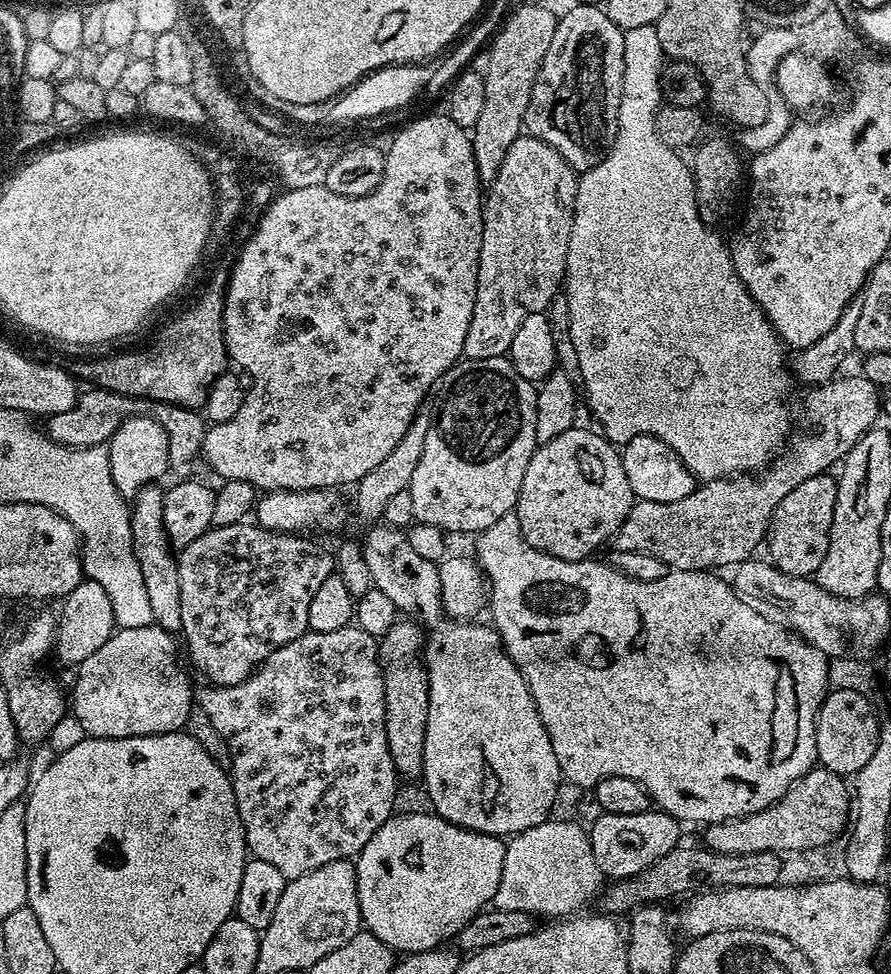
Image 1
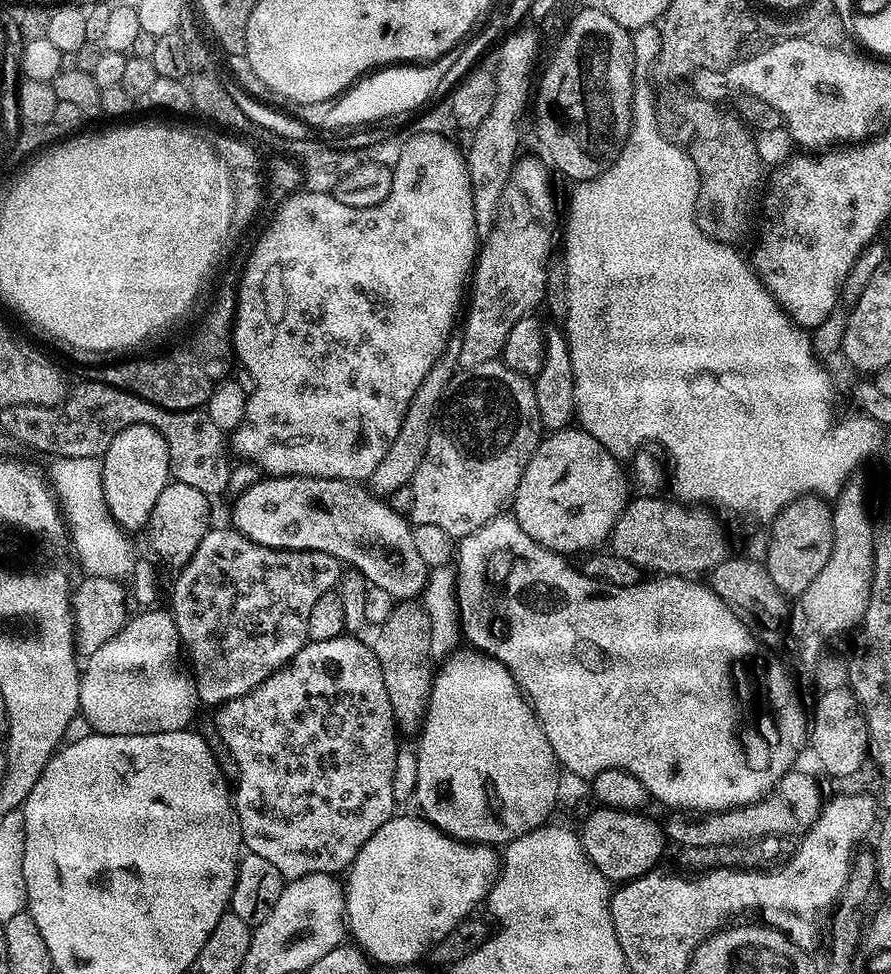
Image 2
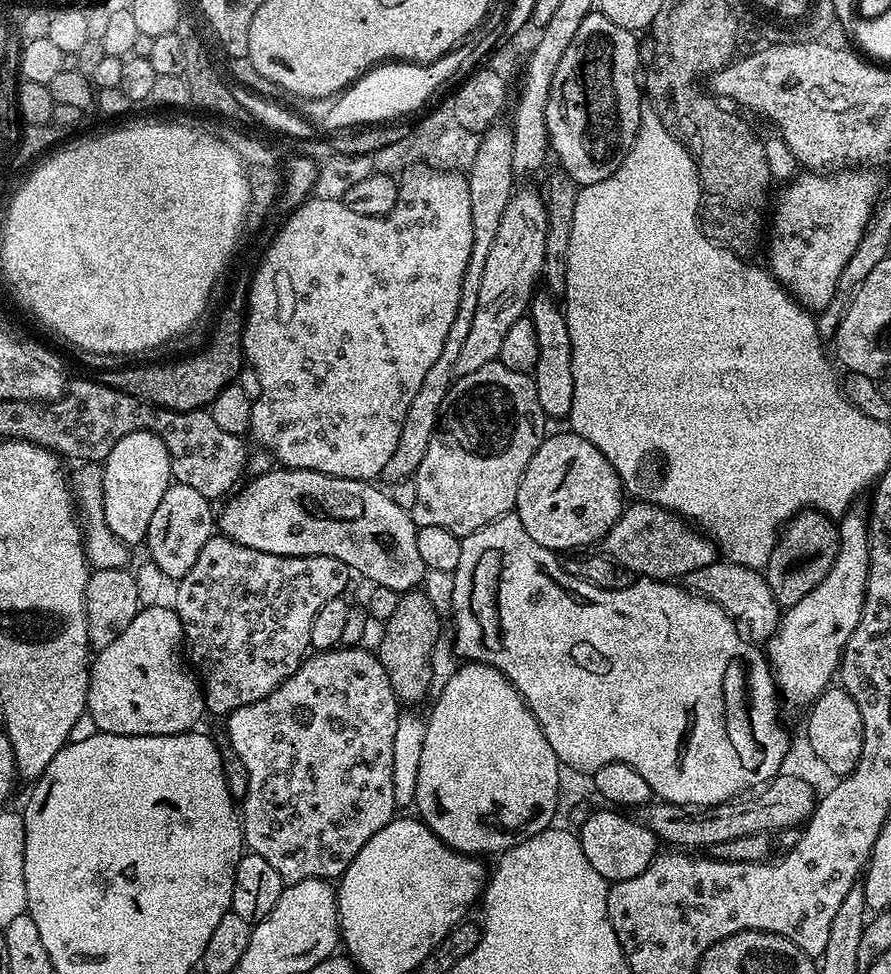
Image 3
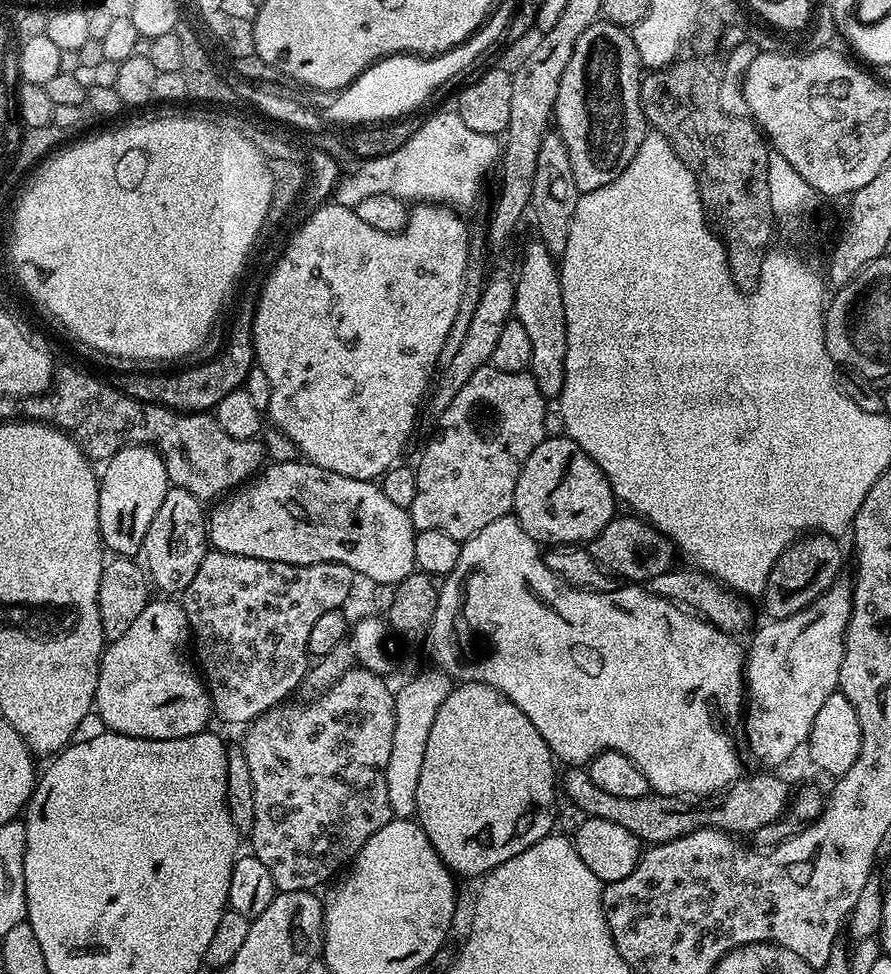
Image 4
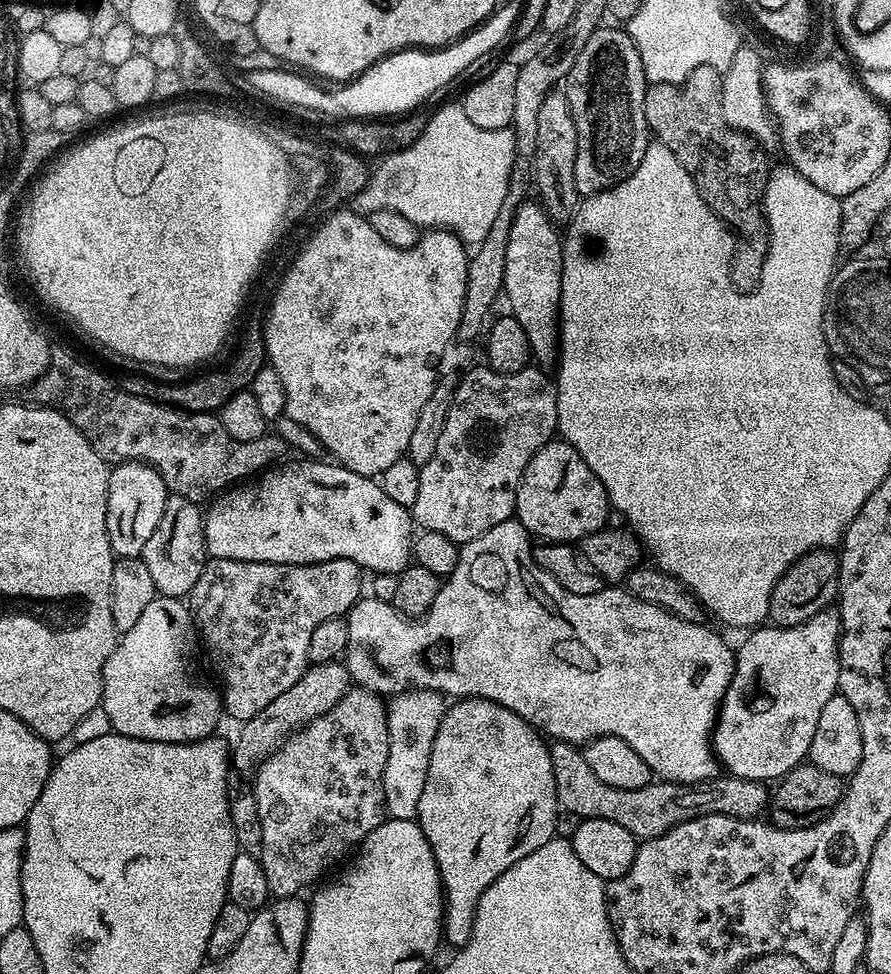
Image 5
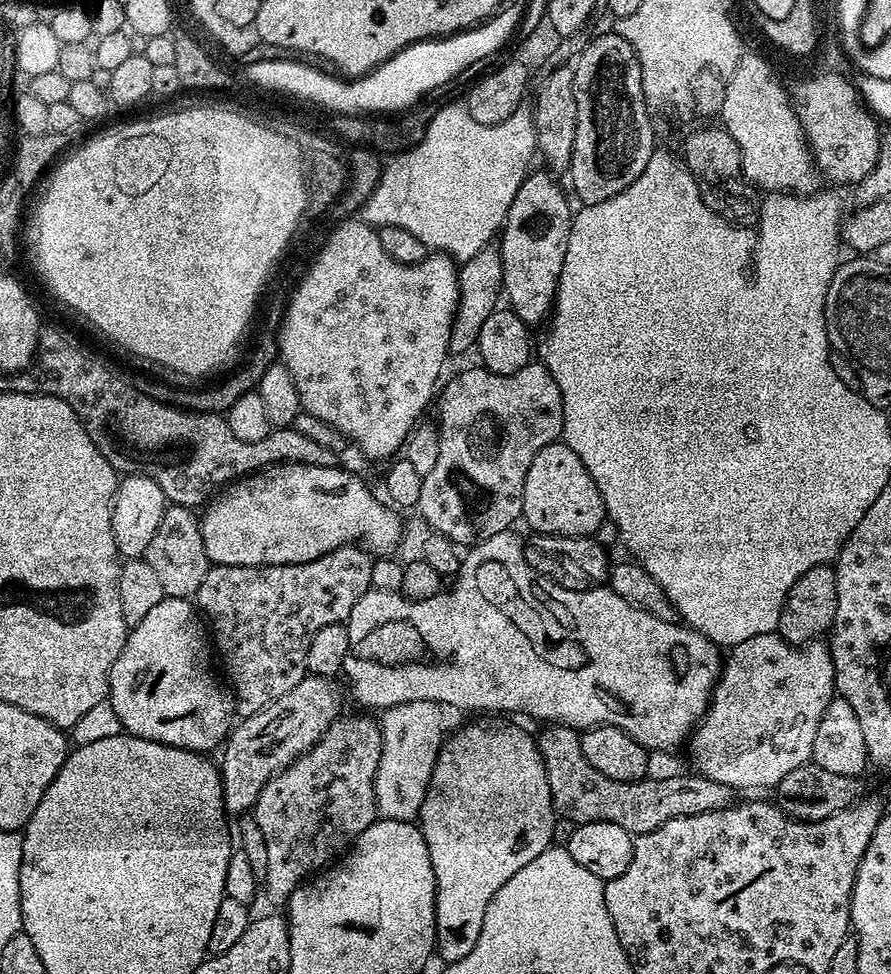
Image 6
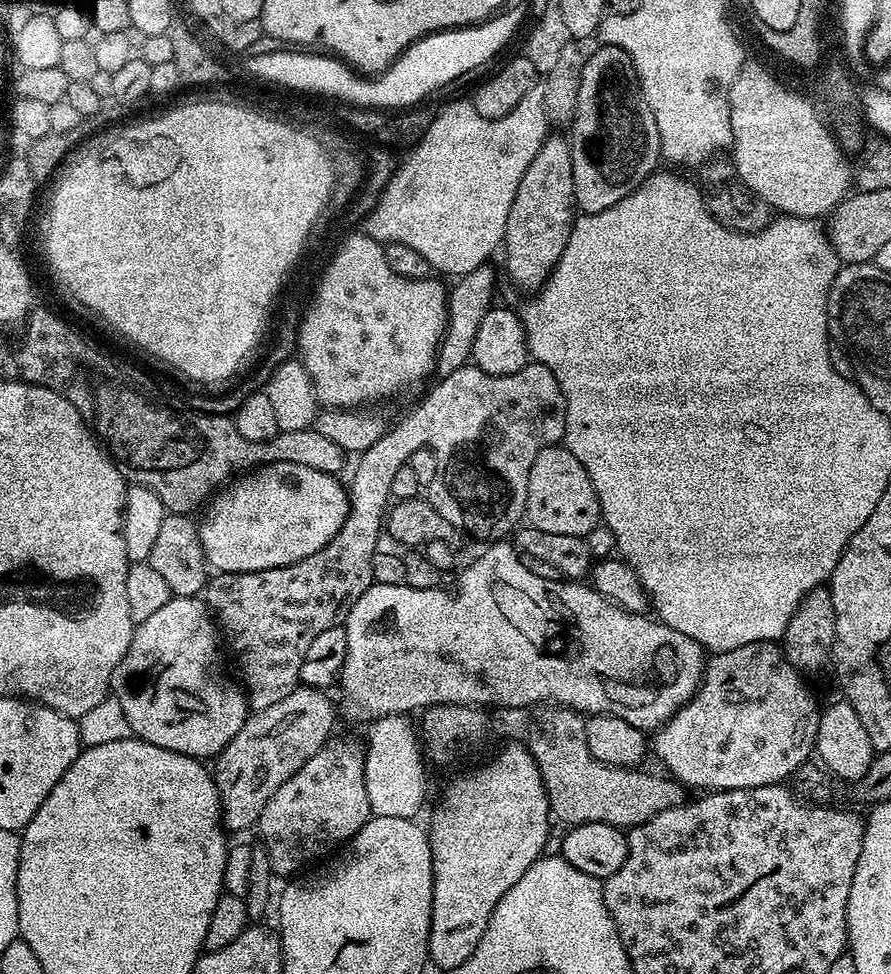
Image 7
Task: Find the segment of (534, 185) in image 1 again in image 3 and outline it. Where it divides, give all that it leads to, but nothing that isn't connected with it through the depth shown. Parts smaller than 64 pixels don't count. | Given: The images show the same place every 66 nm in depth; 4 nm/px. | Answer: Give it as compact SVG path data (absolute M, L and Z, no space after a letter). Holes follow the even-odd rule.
M514 194L510 198L506 210L502 210L502 222L498 222L498 238L494 238L494 246L490 246L490 255L486 257L486 270L482 273L482 286L478 289L478 306L474 309L474 322L470 326L470 335L467 336L465 344L462 345L462 351L458 354L456 376L474 374L474 370L493 363L499 357L500 351L502 350L502 341L505 340L506 333L510 331L510 326L514 326L514 322L518 322L518 318L522 318L529 311L532 297L537 295L538 292L536 283L539 285L542 280L543 259L546 255L547 224L547 210L545 208L544 197L540 194L536 194L536 196L520 196L520 194Z

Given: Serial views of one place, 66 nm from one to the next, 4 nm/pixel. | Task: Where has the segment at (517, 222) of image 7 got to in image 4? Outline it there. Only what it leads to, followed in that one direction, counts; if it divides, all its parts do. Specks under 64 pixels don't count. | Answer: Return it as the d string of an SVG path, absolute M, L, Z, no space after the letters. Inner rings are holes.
M533 238L520 256L520 273L515 273L516 307L514 318L526 326L530 337L530 366L528 372L538 382L545 398L559 397L566 382L566 306L562 302L562 286L558 260L539 238Z

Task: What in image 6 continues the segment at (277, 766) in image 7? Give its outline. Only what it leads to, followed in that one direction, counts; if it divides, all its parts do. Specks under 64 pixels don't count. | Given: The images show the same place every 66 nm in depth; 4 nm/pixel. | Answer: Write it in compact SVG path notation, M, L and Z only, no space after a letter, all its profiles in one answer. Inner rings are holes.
M305 675L294 689L254 715L243 717L233 727L221 751L222 762L218 764L226 812L234 816L247 813L265 782L308 752L333 721L339 719L343 711L342 692L336 682L333 677Z

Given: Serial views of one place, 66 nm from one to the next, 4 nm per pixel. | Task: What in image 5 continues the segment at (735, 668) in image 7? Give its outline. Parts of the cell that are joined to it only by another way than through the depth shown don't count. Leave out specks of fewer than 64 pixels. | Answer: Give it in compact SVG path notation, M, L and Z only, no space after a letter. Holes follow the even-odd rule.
M825 610L814 614L806 622L789 628L775 626L757 626L747 633L748 636L740 644L740 649L735 649L736 669L732 675L730 686L720 703L720 710L716 717L716 726L712 730L712 751L716 753L719 767L727 775L737 776L743 780L759 780L761 782L779 781L791 768L796 768L805 763L810 750L810 738L814 738L814 729L818 727L818 718L825 708L826 702L830 702L832 696L837 695L840 683L838 682L838 650L840 649L840 614L836 610Z

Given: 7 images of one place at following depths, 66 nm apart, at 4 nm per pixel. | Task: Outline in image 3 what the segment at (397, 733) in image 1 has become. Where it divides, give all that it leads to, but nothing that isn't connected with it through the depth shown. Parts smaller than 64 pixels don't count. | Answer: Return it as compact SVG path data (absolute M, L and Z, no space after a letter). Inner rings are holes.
M423 590L403 593L398 610L383 621L384 637L380 640L378 655L382 666L388 671L390 686L401 705L416 704L431 689L431 651L437 637L442 634L441 615L430 602Z

